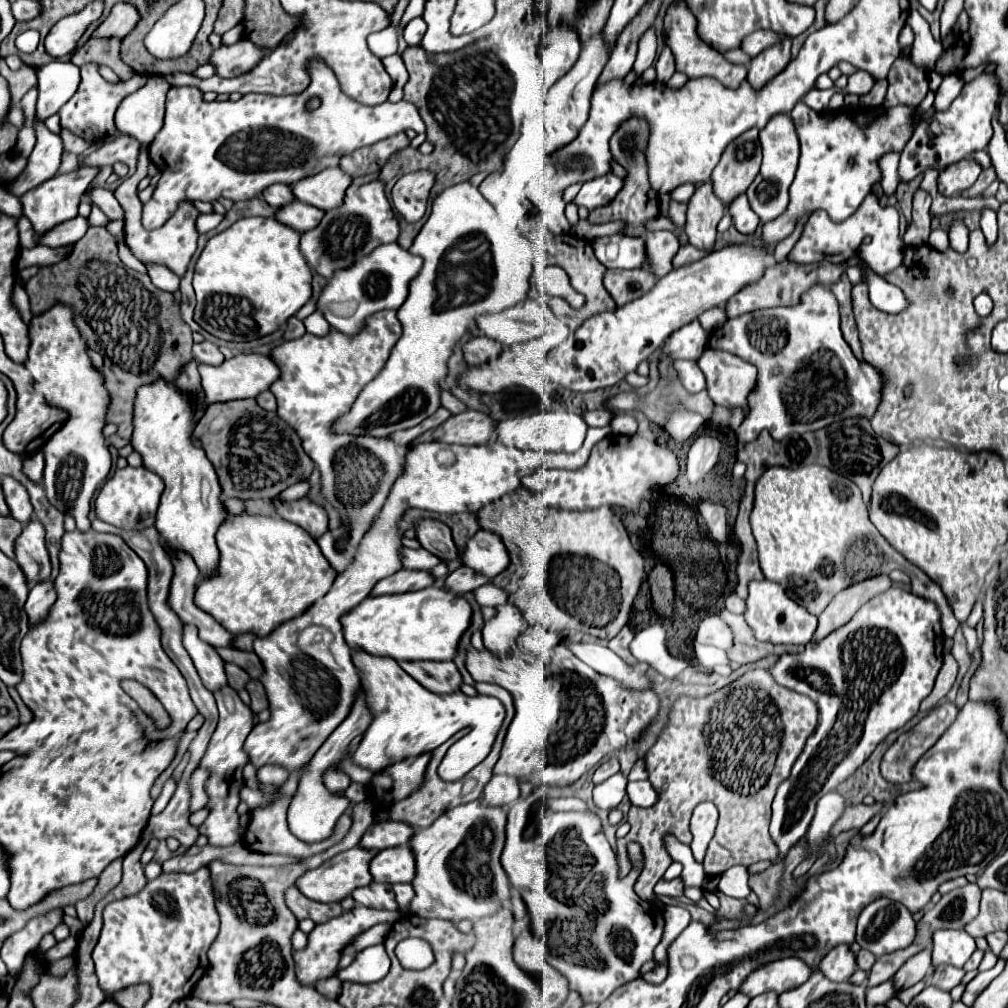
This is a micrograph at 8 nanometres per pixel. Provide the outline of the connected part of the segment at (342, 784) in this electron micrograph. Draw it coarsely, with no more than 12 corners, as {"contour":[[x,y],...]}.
{"contour":[[339,770],[325,774],[325,786],[331,792],[343,792],[351,784]]}

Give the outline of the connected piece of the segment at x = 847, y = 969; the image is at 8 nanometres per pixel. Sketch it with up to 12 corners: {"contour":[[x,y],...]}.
{"contour":[[849,944],[835,946],[819,964],[833,982],[857,970]]}

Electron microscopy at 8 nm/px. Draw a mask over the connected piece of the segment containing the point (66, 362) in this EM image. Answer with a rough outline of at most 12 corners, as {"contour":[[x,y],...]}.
{"contour":[[69,306],[29,324],[27,370],[69,412],[45,444],[49,502],[89,530],[111,470],[109,392]]}

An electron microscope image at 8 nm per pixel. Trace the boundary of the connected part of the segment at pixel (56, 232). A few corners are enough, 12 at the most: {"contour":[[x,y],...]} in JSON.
{"contour":[[71,218],[37,238],[49,248],[71,246],[81,240],[89,224]]}

